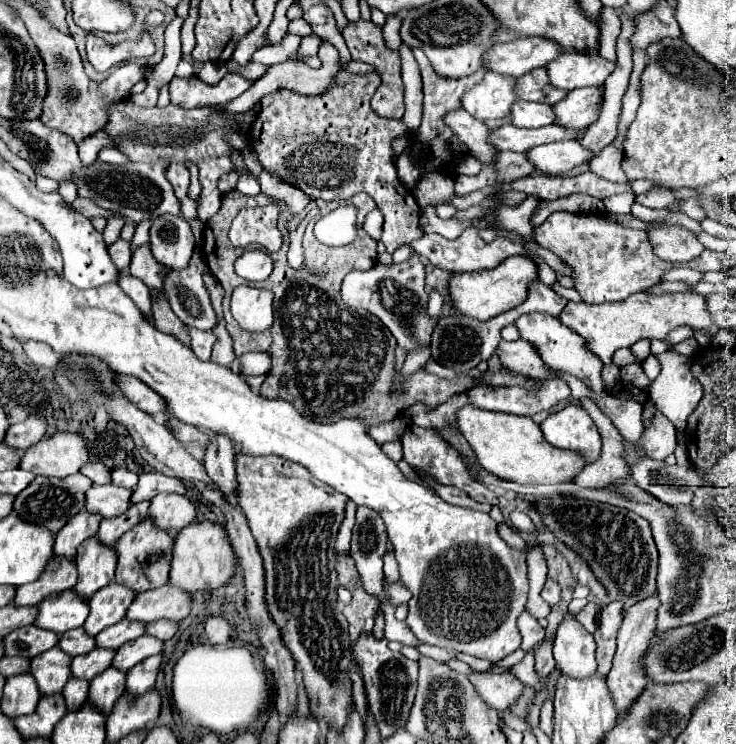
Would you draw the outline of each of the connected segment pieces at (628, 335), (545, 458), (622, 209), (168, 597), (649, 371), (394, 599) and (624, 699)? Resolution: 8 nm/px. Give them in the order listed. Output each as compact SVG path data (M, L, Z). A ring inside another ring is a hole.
M633 294L623 302L605 302L605 304L587 304L587 302L569 302L561 312L561 322L581 334L587 342L587 348L595 352L601 362L611 362L613 352L623 346L633 346L641 338L665 338L677 326L705 328L711 326L711 316L707 310L707 298L699 294Z
M463 406L457 410L457 432L469 442L473 448L479 464L511 482L519 484L561 484L573 482L573 478L583 470L585 458L577 452L561 450L551 446L545 438L541 428L525 416L503 414L503 412L489 412L477 406Z
M623 192L623 194L609 196L603 204L605 204L607 212L613 212L613 214L629 214L633 202L635 202L635 194L633 192Z
M165 584L155 590L147 590L137 594L133 604L127 610L129 620L153 622L153 620L175 620L181 622L191 612L191 594L181 588L171 588Z
M650 354L643 362L642 362L642 368L645 372L645 374L648 376L648 378L653 381L661 371L661 366L655 358L655 355Z
M385 582L385 592L387 592L389 602L393 606L399 606L403 602L409 602L409 598L411 598L411 592L401 582L391 582L391 584Z
M653 594L645 600L639 600L637 604L629 606L629 610L623 616L623 624L621 624L619 636L617 636L617 652L613 658L613 668L607 676L607 686L613 696L613 704L617 708L619 718L623 716L625 710L629 712L629 708L635 704L637 696L641 696L641 692L647 686L647 680L645 680L647 676L643 672L641 658L645 656L645 650L649 648L649 642L651 642L655 626L657 626L657 608L659 608L659 600L657 600L657 594Z

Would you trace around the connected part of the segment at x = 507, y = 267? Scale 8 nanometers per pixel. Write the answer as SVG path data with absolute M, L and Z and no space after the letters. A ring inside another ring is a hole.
M511 256L493 270L451 276L449 284L447 284L449 296L451 296L451 308L457 314L473 316L475 320L481 320L481 322L491 320L497 314L503 314L503 312L523 304L525 296L529 292L529 282L533 278L537 278L537 266L529 256Z

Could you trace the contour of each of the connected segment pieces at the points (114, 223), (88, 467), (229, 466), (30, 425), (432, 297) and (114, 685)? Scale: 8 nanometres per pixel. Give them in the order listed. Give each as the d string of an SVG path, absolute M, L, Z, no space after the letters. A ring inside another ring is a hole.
M113 216L107 220L107 226L103 230L103 238L105 238L105 244L113 244L115 240L119 240L119 234L121 234L121 228L123 228L125 220L119 218L119 216Z
M89 462L89 464L85 464L83 468L81 468L81 472L85 474L85 476L89 476L91 480L93 480L93 484L109 484L111 482L111 472L109 472L109 468L105 466L105 464L101 464L101 462Z
M211 436L205 450L205 470L225 496L235 502L237 480L235 480L235 448L227 436Z
M31 414L23 422L9 426L3 442L15 450L27 450L29 446L37 444L45 436L45 432L47 432L47 420L37 414Z
M435 290L429 292L429 304L427 304L427 312L429 316L433 316L433 320L443 318L443 296Z
M109 666L105 672L101 672L93 682L89 690L89 700L105 714L111 712L113 704L119 696L125 694L125 676L127 672L121 672L113 666Z

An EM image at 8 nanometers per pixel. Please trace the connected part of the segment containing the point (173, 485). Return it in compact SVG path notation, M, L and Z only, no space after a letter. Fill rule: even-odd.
M143 472L139 474L139 484L133 490L133 502L143 502L143 500L151 500L153 496L157 496L159 492L177 492L177 494L185 494L185 486L181 480L177 478L169 478L165 474L159 472Z

